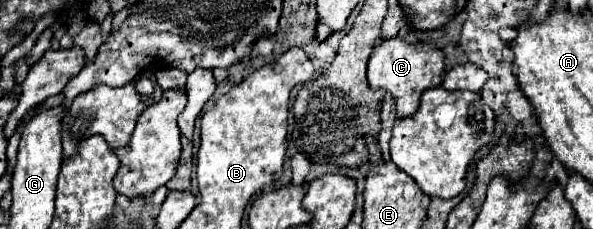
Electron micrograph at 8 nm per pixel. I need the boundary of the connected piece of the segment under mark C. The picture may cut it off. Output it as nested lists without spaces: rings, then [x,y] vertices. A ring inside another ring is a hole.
[[[378,39],[368,61],[368,83],[372,89],[386,89],[394,95],[398,117],[412,115],[420,105],[420,95],[426,89],[440,87],[444,73],[444,53],[434,45],[410,43],[404,39]]]

